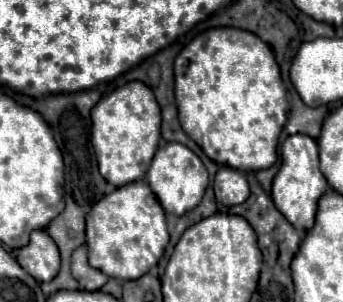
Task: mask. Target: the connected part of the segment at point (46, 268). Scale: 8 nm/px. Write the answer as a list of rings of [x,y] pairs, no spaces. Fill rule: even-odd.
[[[34,231],[30,235],[30,243],[18,249],[18,263],[20,267],[36,277],[36,281],[46,283],[58,275],[60,269],[60,253],[56,243],[46,231]]]

